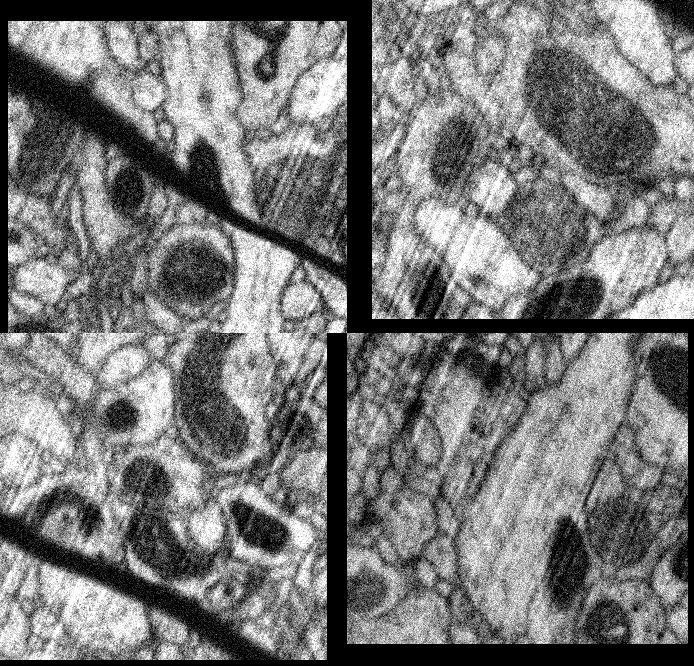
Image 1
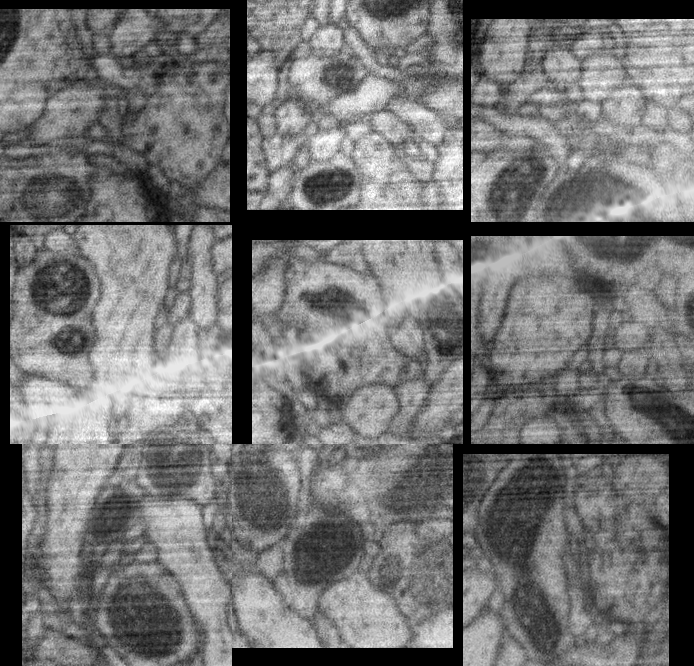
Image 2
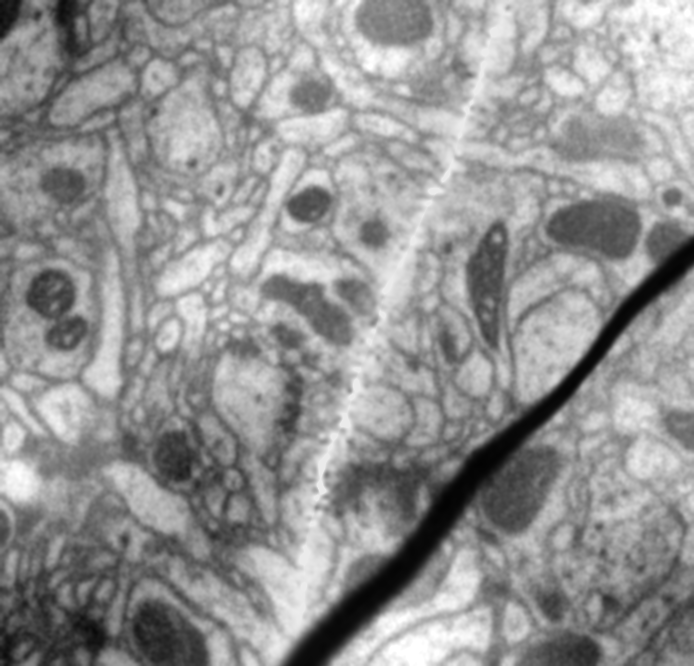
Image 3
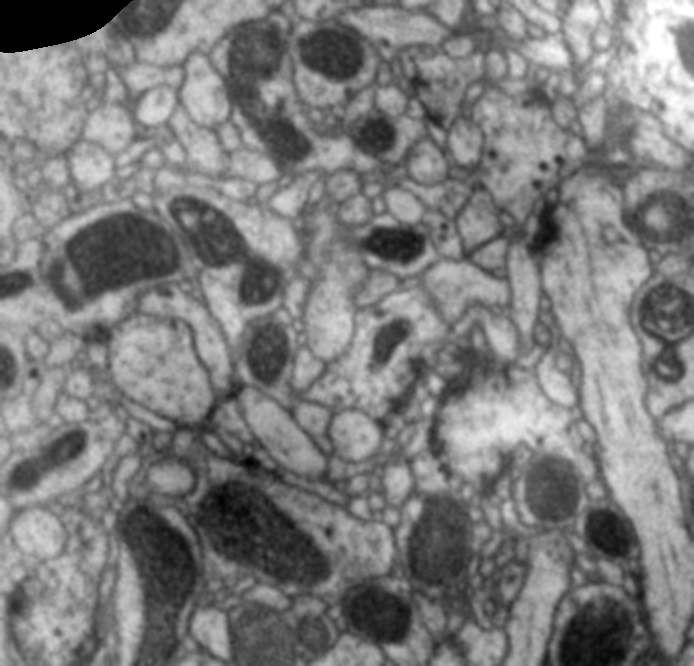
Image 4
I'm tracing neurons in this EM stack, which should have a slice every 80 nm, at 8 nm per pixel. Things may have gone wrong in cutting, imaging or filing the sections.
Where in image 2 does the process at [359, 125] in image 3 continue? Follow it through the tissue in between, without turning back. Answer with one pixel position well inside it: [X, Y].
[423, 121]

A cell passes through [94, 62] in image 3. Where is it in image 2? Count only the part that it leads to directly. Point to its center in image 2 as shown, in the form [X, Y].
[137, 27]

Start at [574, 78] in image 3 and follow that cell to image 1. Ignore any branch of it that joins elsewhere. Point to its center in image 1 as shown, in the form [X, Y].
[124, 366]

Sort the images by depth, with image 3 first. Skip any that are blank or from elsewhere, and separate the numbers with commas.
3, 2, 4, 1

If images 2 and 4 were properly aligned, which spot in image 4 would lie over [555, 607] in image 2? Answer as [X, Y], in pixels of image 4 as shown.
[135, 654]

